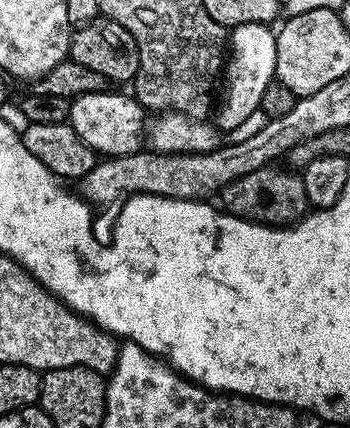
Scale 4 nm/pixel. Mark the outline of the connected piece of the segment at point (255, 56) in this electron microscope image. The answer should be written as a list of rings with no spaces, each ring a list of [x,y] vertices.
[[[267,23],[240,24],[228,34],[228,57],[224,62],[224,82],[226,91],[222,94],[222,103],[217,103],[219,131],[234,130],[242,126],[255,113],[259,113],[264,91],[275,81],[276,75],[276,34]]]

